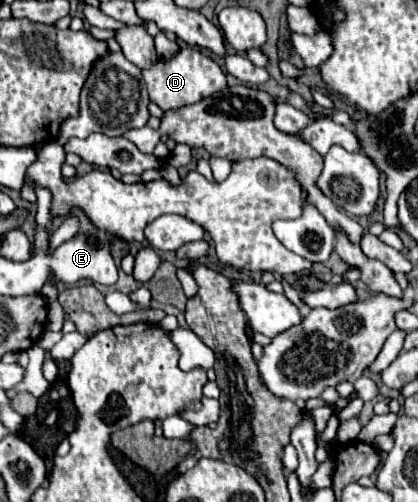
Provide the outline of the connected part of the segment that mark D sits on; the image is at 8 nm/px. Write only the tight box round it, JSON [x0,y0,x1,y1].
[143,47,227,111]

